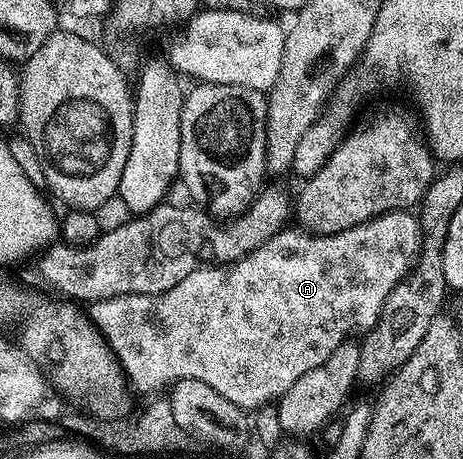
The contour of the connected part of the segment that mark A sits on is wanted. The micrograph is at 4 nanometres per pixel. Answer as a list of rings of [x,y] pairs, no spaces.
[[[389,210],[387,214],[382,214],[378,218],[369,218],[364,224],[356,224],[344,232],[336,232],[335,234],[312,234],[310,231],[301,228],[293,228],[294,230],[290,229],[291,228],[283,228],[280,232],[276,232],[276,236],[272,236],[264,244],[260,244],[260,248],[256,248],[251,254],[245,254],[240,260],[236,260],[229,264],[201,266],[198,270],[188,272],[188,276],[184,276],[184,280],[180,280],[180,284],[176,284],[172,288],[168,288],[159,294],[125,294],[124,296],[116,296],[115,298],[109,298],[108,300],[89,303],[89,321],[96,327],[97,333],[108,343],[110,350],[113,351],[115,359],[120,363],[121,373],[128,379],[129,385],[134,385],[142,394],[154,394],[157,390],[163,389],[162,391],[165,391],[167,387],[177,382],[179,378],[183,378],[184,380],[200,380],[204,384],[208,384],[208,388],[220,392],[220,396],[224,396],[224,400],[236,404],[244,412],[257,411],[259,408],[281,398],[283,388],[296,384],[296,380],[300,380],[300,376],[304,376],[304,372],[312,372],[312,368],[318,368],[320,364],[324,364],[324,360],[328,360],[328,356],[332,356],[332,352],[336,352],[336,348],[340,348],[347,339],[349,339],[346,337],[348,337],[350,333],[359,333],[358,335],[361,335],[363,332],[373,328],[378,322],[380,312],[384,308],[384,304],[388,300],[392,288],[396,288],[396,284],[400,284],[405,280],[407,274],[414,269],[414,264],[418,261],[418,253],[422,250],[422,229],[420,228],[417,217],[415,217],[413,213],[404,210]]]

